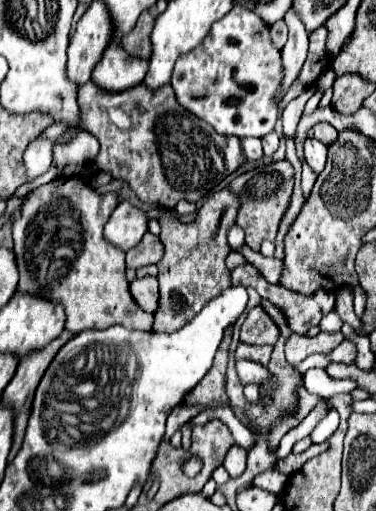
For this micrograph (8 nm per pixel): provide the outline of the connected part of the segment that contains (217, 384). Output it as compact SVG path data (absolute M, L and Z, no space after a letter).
M231 330L225 334L225 340L221 342L221 348L217 350L215 364L209 370L209 374L185 396L185 404L205 404L209 408L213 406L225 406L227 394L225 394L225 368L227 368L227 348L231 342Z

